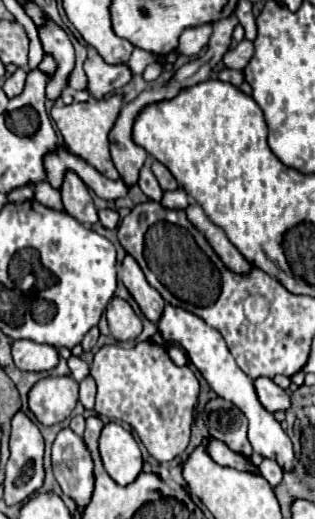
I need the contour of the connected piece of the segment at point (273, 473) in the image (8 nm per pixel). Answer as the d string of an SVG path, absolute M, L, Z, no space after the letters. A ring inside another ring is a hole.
M263 459L263 463L259 465L259 471L269 481L271 487L277 487L279 481L281 481L281 477L283 477L283 469L273 459Z

